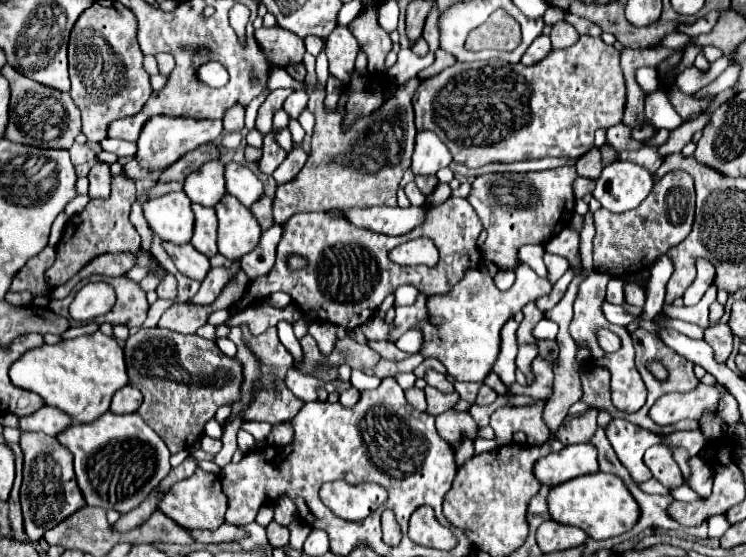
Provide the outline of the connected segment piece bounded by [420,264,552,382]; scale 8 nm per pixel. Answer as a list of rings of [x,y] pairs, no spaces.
[[[520,264],[516,268],[516,282],[506,292],[496,288],[488,272],[470,270],[448,294],[428,298],[428,318],[420,324],[424,332],[420,354],[424,358],[438,358],[446,366],[448,374],[456,380],[480,382],[492,372],[492,366],[500,354],[502,326],[530,300],[536,300],[550,290],[550,280],[540,278],[528,264]]]

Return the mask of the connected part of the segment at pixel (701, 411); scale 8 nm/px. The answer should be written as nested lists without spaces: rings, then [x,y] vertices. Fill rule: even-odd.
[[[698,382],[698,386],[690,392],[674,392],[658,398],[650,408],[650,418],[656,424],[674,424],[684,418],[700,422],[702,416],[718,410],[718,404],[726,394],[728,388],[724,384]]]

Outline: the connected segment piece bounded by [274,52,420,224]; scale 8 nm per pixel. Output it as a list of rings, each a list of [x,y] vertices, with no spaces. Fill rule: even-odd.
[[[306,52],[302,62],[306,68],[304,82],[308,84],[308,110],[316,118],[316,128],[312,136],[312,154],[308,156],[306,166],[302,172],[288,184],[278,186],[276,198],[274,198],[274,220],[276,224],[284,224],[294,212],[320,212],[320,210],[332,210],[332,208],[372,208],[372,206],[396,206],[396,192],[398,184],[402,180],[402,174],[406,168],[410,168],[410,158],[414,152],[414,108],[412,98],[416,88],[420,86],[418,78],[410,78],[406,84],[402,84],[392,98],[384,102],[382,108],[378,108],[368,118],[360,118],[350,132],[342,132],[342,118],[344,110],[340,112],[326,112],[324,110],[324,94],[322,90],[312,90],[312,84],[316,82],[315,63],[316,58]]]

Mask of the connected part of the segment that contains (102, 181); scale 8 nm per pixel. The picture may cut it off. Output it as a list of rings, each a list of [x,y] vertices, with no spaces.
[[[96,164],[90,170],[88,180],[90,180],[90,192],[88,192],[90,198],[102,198],[104,200],[106,196],[110,196],[112,174],[110,174],[110,166],[108,164]]]

